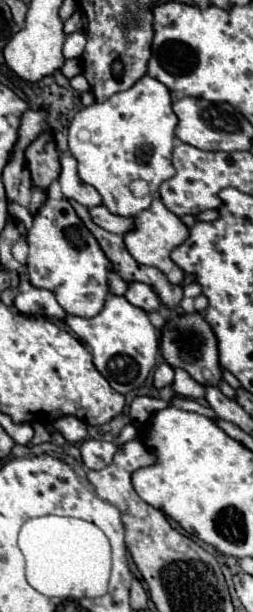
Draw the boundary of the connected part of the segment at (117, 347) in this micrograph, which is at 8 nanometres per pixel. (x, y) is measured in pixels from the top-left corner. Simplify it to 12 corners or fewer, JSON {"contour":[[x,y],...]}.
{"contour":[[109,296],[63,322],[113,390],[137,390],[157,362],[149,314]]}

